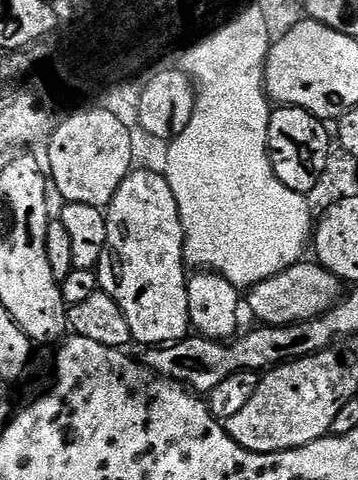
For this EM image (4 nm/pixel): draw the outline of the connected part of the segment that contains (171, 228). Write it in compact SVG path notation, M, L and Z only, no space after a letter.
M134 170L115 190L108 208L104 209L107 222L107 246L95 269L100 291L106 292L124 310L127 326L131 326L133 340L141 346L176 344L190 335L191 325L187 310L187 233L183 230L181 208L175 202L173 185L159 172Z

